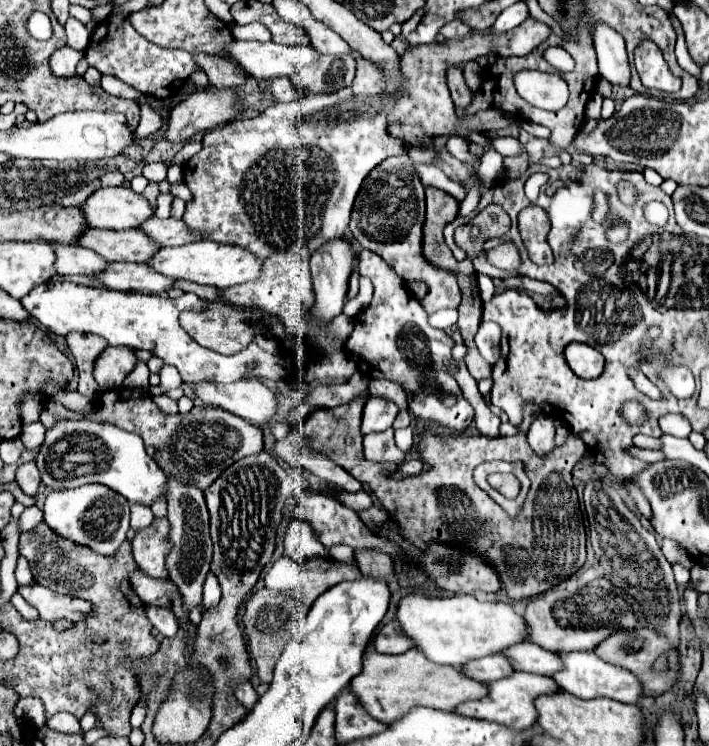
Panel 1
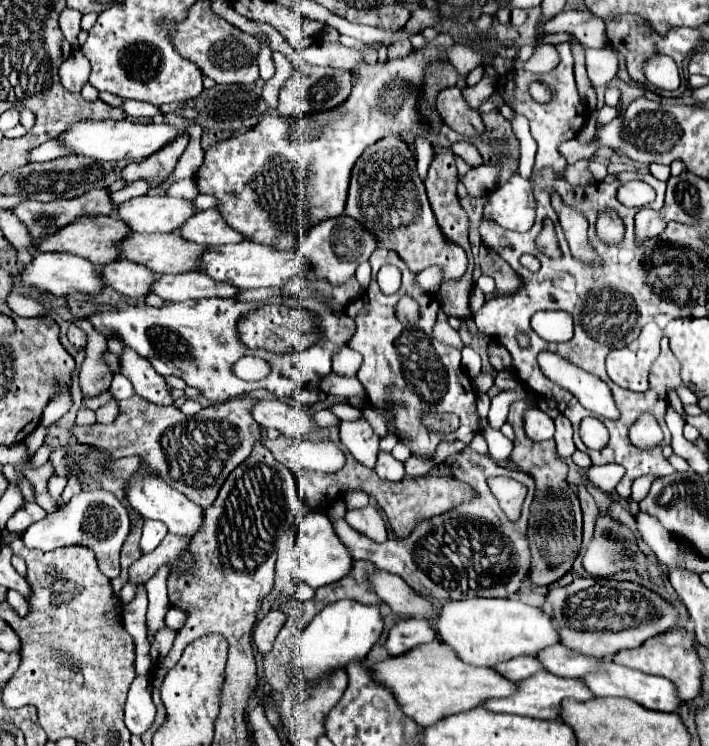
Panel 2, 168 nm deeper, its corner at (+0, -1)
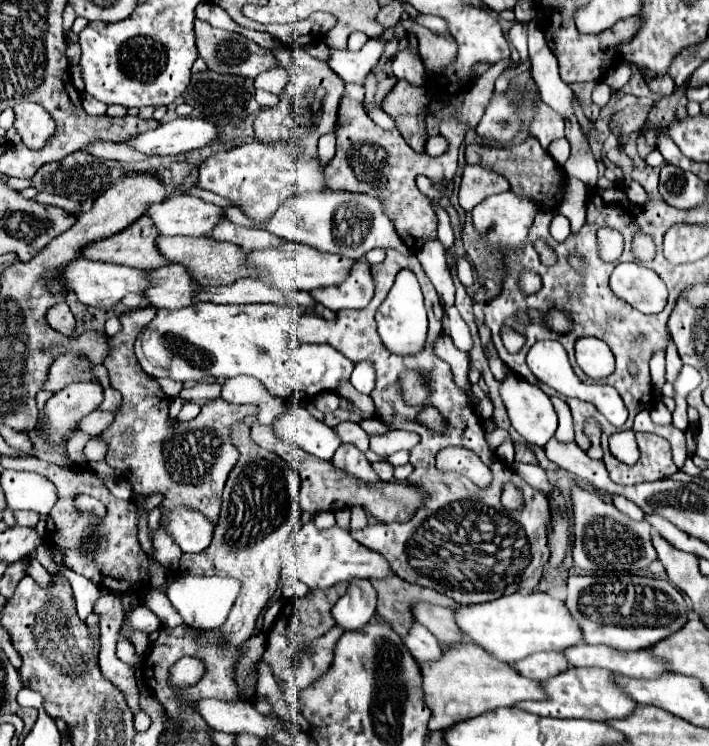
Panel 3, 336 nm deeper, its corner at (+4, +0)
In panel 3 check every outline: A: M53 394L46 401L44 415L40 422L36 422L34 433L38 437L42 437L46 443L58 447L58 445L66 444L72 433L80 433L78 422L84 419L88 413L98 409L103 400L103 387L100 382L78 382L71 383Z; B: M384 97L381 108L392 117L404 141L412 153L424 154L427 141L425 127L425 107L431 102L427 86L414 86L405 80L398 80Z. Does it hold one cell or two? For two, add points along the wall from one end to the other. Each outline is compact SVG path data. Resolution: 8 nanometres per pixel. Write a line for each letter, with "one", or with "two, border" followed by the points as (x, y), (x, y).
A: one
B: one

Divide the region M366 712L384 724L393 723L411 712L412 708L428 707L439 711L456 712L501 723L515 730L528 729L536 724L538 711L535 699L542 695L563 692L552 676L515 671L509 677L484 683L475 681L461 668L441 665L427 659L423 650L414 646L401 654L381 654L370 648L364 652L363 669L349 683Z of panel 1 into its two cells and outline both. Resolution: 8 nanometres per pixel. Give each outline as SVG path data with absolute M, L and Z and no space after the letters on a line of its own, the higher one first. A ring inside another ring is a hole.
M416 646L395 655L367 649L363 656L363 669L352 679L349 687L366 712L384 724L399 720L419 706L455 712L465 701L482 699L489 692L486 683L467 677L461 668L430 661Z
M515 671L509 677L491 681L487 683L489 692L482 699L465 701L459 708L455 709L456 713L461 716L473 717L473 719L483 719L501 723L515 730L528 729L536 724L538 720L538 711L535 706L535 699L542 695L563 692L563 687L557 685L552 676L536 675L533 673Z

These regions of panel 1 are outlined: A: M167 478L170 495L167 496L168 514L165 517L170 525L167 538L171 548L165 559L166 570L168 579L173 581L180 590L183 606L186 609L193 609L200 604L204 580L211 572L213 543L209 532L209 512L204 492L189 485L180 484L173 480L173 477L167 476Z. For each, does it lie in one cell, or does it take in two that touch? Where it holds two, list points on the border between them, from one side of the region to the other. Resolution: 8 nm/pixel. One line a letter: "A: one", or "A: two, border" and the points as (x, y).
A: one

